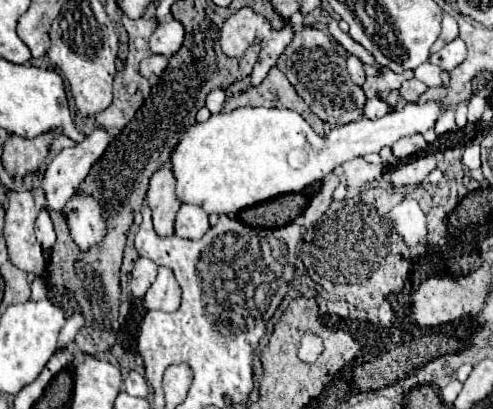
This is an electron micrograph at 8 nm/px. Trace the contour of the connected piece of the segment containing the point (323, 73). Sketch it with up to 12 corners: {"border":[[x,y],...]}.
{"border":[[304,27],[276,67],[328,125],[362,119],[366,95],[330,37]]}

